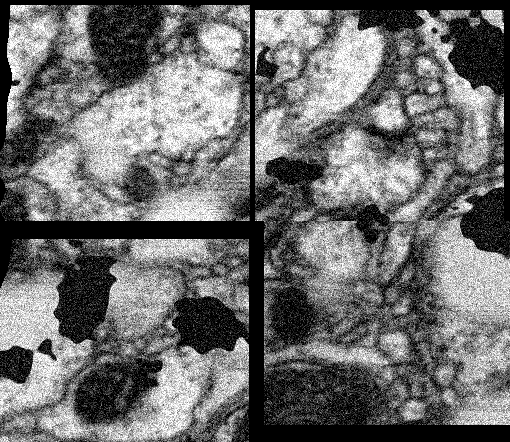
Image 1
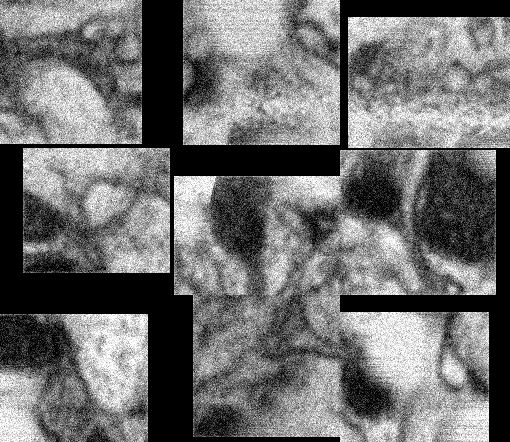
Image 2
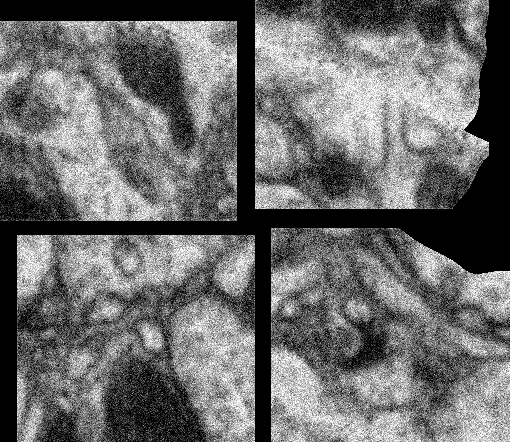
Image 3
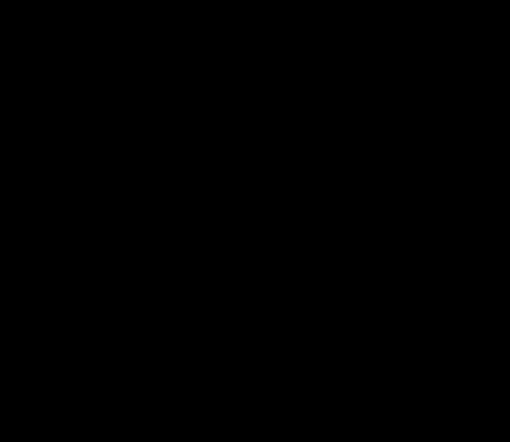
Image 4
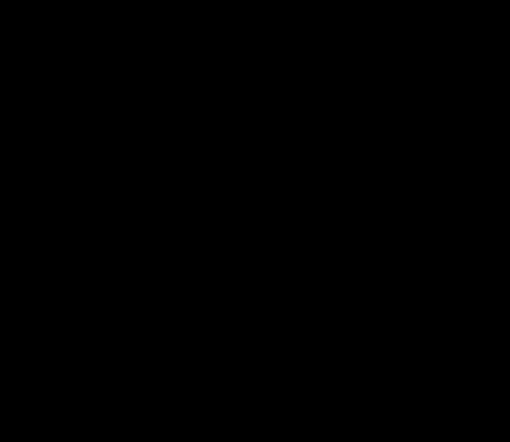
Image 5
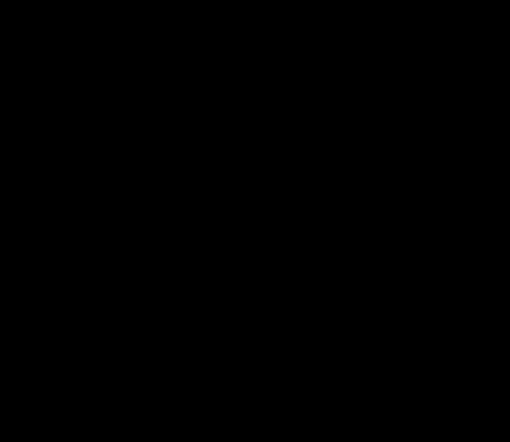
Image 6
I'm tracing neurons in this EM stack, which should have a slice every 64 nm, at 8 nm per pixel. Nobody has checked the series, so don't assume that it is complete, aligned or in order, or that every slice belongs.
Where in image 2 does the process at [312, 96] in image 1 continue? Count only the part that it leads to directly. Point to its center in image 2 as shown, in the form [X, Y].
[74, 115]

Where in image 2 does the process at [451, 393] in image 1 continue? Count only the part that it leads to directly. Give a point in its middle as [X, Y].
[482, 86]

